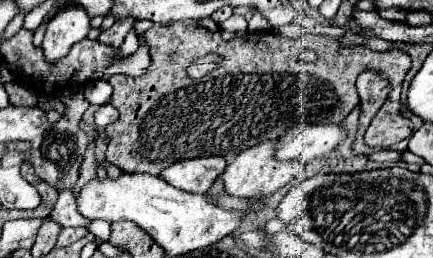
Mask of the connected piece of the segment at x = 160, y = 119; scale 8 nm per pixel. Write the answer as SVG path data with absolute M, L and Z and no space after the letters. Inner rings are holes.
M211 17L202 20L184 20L176 22L168 28L152 26L144 34L138 36L140 42L148 44L152 64L146 74L132 78L119 74L110 78L114 86L112 106L120 112L120 118L106 126L106 136L110 138L106 160L118 166L124 172L142 172L160 176L164 168L184 158L200 158L200 156L224 156L232 162L240 152L256 146L258 142L278 140L286 134L288 128L296 124L312 124L312 122L342 122L346 114L356 108L356 78L358 58L368 58L368 66L364 70L380 72L392 86L388 100L378 110L366 130L364 141L372 148L390 148L392 144L412 136L412 122L400 114L400 88L406 72L410 70L410 56L402 50L386 50L374 52L364 46L340 46L336 38L330 36L314 36L306 34L300 40L296 38L280 38L274 32L246 32L240 38L224 42L220 36L220 28ZM304 50L314 50L318 58L314 62L304 62L300 54ZM206 54L218 54L222 58L220 68L208 72L202 80L192 80L186 76L186 68L190 60L196 60Z

